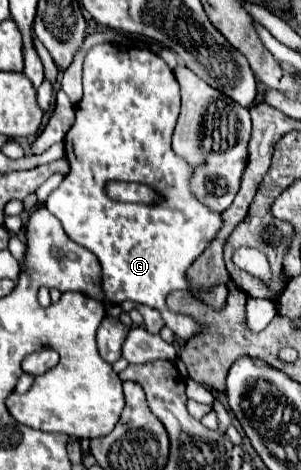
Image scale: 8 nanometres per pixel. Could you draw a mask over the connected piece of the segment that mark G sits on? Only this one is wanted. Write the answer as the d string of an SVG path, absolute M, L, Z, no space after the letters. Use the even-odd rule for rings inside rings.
M99 43L99 45L93 45L87 55L85 55L85 61L83 61L83 99L77 103L75 107L75 113L77 113L77 119L73 123L73 127L67 131L65 135L65 157L69 161L69 173L65 175L63 183L47 197L45 201L45 207L61 221L63 225L63 231L67 233L67 237L71 241L75 241L77 245L89 249L91 253L95 253L95 257L99 259L99 265L101 265L101 289L103 289L103 303L105 305L121 305L123 301L135 301L135 303L143 303L143 305L149 305L153 309L157 309L163 319L165 319L165 325L183 341L189 341L191 337L199 335L203 331L203 325L199 321L195 321L191 315L181 315L181 313L173 313L167 309L165 305L165 297L175 291L175 289L187 289L185 285L185 271L191 267L191 263L209 247L209 243L215 239L215 235L219 233L221 225L223 225L223 217L219 211L213 211L209 209L207 205L203 205L201 201L197 201L197 197L191 193L189 189L189 181L191 181L191 175L193 175L193 167L181 159L179 155L175 155L175 151L171 149L171 137L173 137L173 129L175 129L175 123L177 123L177 117L179 117L179 103L181 103L181 95L179 95L179 83L173 75L173 71L169 69L169 65L155 53L147 51L147 49L131 49L131 47L125 47L125 45L119 45L119 43ZM109 181L135 181L135 183L143 183L147 187L151 187L157 195L159 195L159 203L153 203L153 205L145 205L145 203L121 203L121 201L115 201L107 195L107 183Z

